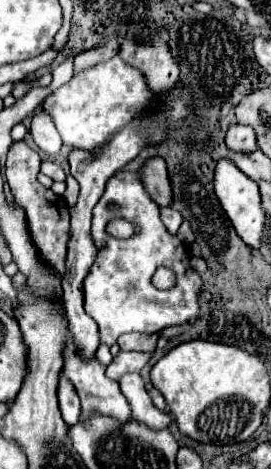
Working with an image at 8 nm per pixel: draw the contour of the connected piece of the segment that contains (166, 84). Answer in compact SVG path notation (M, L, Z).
M159 33L151 45L135 45L135 41L121 41L119 57L127 65L135 65L143 75L153 95L167 95L175 89L179 67L167 53L167 33Z

